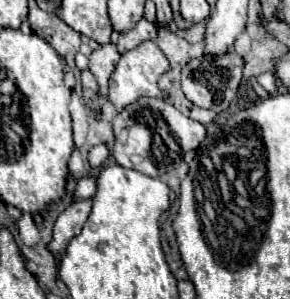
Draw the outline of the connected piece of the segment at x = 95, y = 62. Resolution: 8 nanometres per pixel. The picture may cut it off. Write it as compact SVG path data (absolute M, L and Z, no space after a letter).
M105 44L99 50L93 50L89 56L89 70L97 78L99 84L99 96L107 98L107 80L113 74L113 68L119 62L119 52L113 44Z

